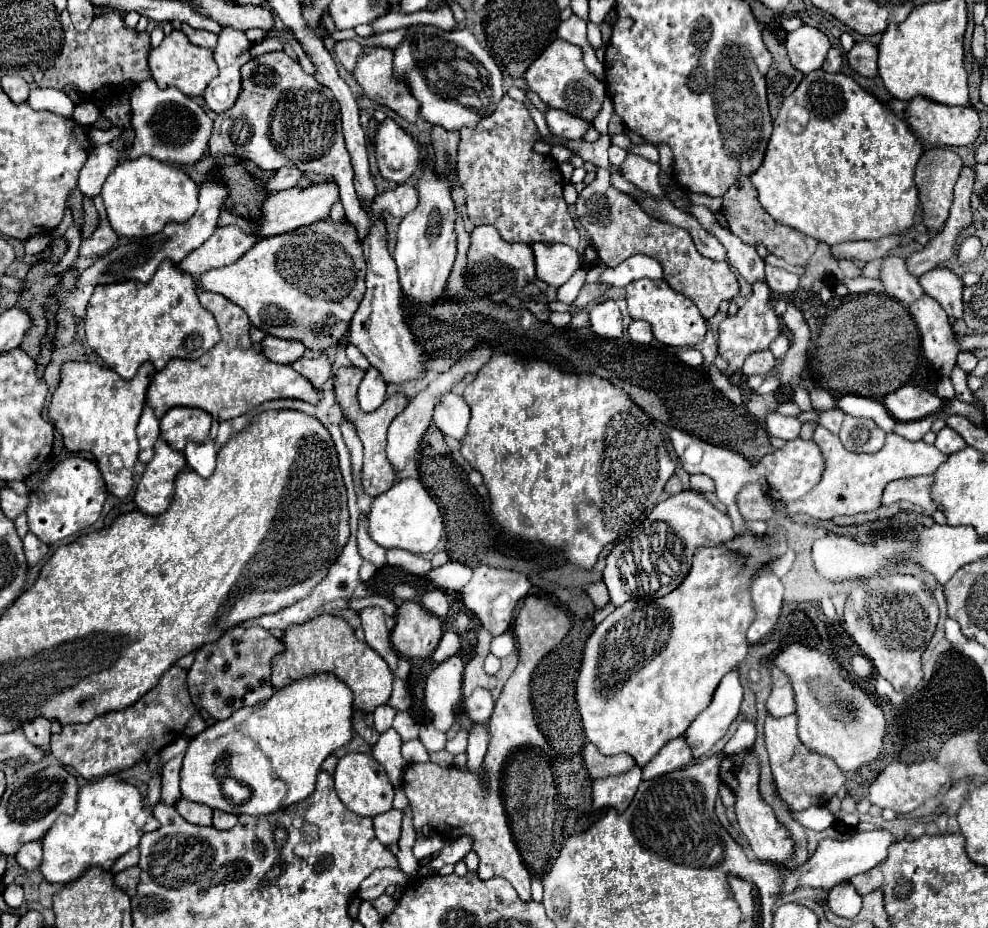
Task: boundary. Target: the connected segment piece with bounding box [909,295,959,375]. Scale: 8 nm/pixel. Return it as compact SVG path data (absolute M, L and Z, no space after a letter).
M923 295L919 301L913 301L909 305L909 311L919 325L925 357L933 363L935 369L941 371L941 375L949 375L955 365L959 347L953 341L955 333L947 315L929 295Z

